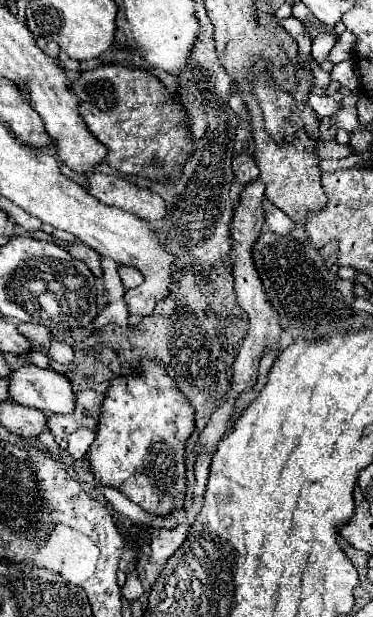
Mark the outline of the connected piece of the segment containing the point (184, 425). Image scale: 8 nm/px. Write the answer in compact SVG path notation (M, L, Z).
M143 359L127 377L117 377L109 385L103 399L103 409L95 433L95 441L89 447L87 459L95 479L103 485L119 489L131 501L141 505L145 511L165 515L173 509L173 503L183 503L185 497L185 441L195 431L193 405L177 389L177 383L167 375L167 367L157 359Z

